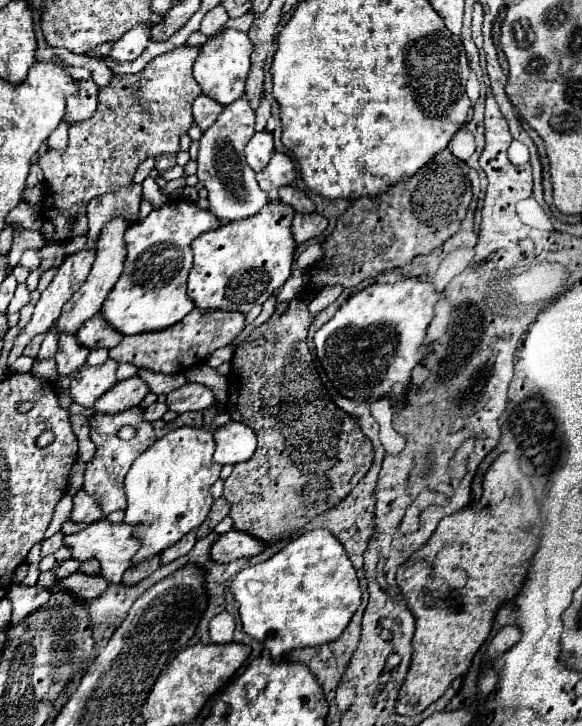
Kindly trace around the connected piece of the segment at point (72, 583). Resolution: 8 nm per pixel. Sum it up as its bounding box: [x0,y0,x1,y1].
[58,573,108,599]

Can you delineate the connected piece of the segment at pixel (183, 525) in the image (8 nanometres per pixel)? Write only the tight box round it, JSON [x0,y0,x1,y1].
[124,427,222,567]

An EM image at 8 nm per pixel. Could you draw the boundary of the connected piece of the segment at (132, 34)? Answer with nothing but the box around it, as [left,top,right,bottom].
[108,27,150,63]

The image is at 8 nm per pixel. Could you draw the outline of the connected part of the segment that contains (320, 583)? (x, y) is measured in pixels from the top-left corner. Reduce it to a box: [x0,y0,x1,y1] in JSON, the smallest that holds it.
[230,529,360,659]

